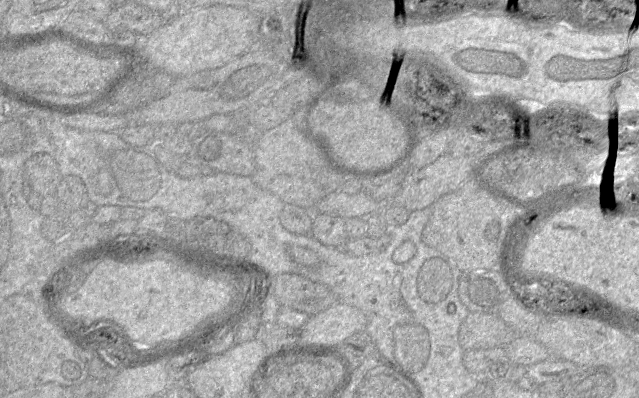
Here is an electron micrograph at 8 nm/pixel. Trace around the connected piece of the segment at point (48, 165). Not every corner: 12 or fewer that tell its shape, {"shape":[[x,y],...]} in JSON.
{"shape":[[53,157],[24,164],[25,180],[41,196],[55,195],[62,175]]}

